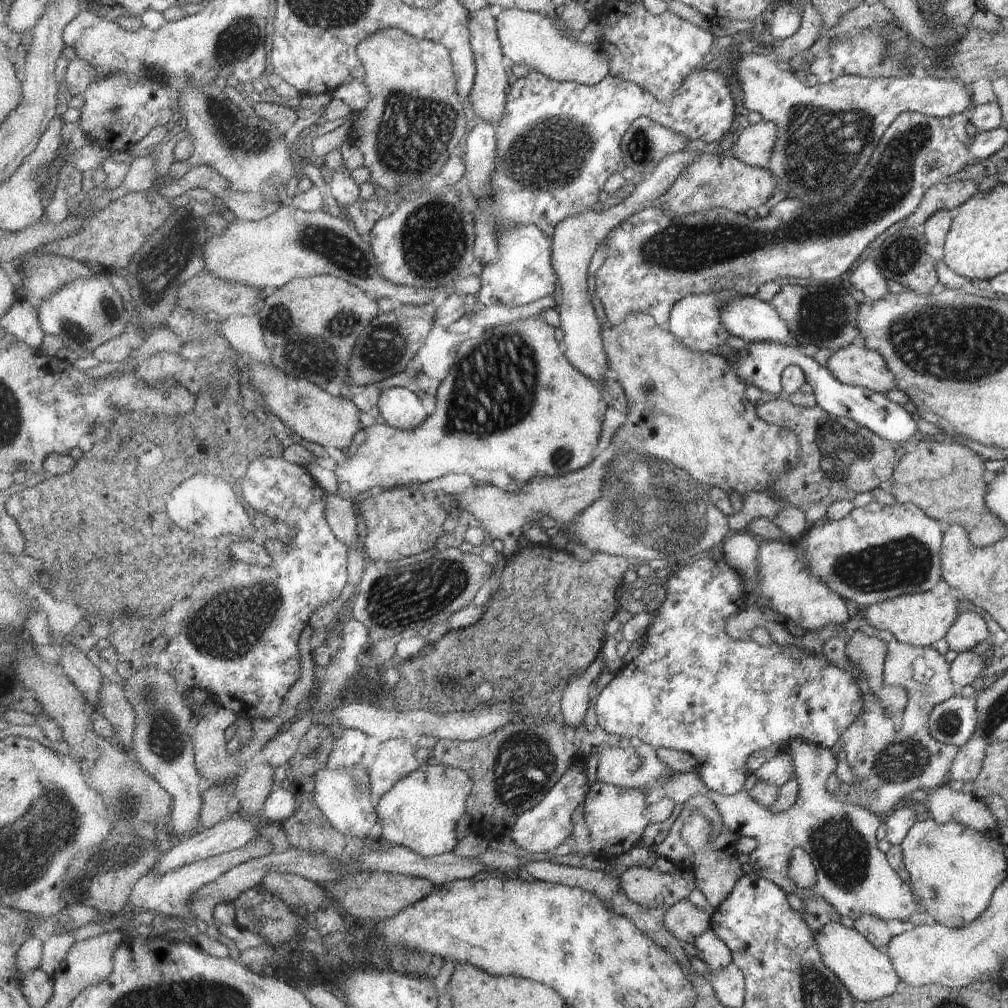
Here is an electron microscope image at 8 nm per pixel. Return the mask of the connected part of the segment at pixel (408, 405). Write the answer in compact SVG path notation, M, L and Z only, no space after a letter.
M393 387L386 390L382 394L379 408L385 421L401 430L410 431L422 427L430 418L414 387Z

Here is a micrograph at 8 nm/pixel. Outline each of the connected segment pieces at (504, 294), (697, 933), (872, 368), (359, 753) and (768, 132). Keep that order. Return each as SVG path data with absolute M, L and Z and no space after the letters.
M536 224L503 227L501 235L500 256L497 263L484 266L481 274L483 290L478 301L481 306L503 304L516 308L538 302L542 298L551 298L561 277L554 265L553 236L550 237Z
M684 900L667 910L665 923L680 941L693 944L704 932L711 928L711 914Z
M860 343L833 351L827 369L844 384L864 387L883 395L896 388L894 376L886 368L882 355Z
M346 729L339 731L335 752L332 754L329 766L338 771L360 767L368 743L373 739L361 729Z
M769 121L750 124L736 134L734 157L757 168L767 168L773 145L777 136L777 127Z

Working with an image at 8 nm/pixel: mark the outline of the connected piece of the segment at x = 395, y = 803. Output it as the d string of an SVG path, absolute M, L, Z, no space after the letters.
M432 759L423 762L423 766L410 777L402 780L390 793L377 801L377 813L384 822L382 839L392 844L403 845L424 857L436 857L447 853L454 853L460 844L458 822L468 813L467 803L474 789L473 778L460 768L447 768Z

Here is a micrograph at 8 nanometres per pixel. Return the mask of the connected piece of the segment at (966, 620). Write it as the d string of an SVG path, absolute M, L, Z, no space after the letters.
M961 611L945 636L950 650L957 653L971 651L976 644L990 641L990 638L986 621L973 611Z

